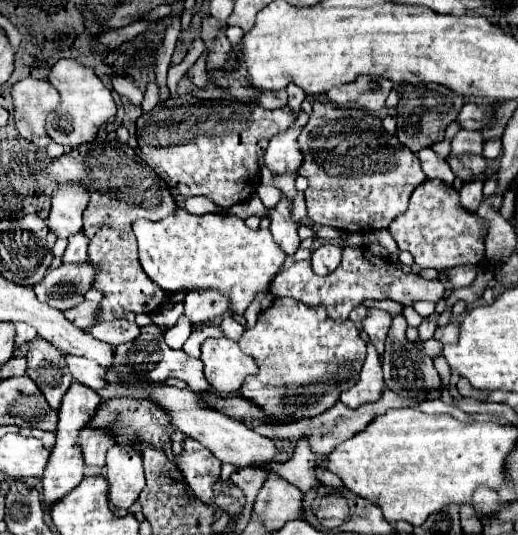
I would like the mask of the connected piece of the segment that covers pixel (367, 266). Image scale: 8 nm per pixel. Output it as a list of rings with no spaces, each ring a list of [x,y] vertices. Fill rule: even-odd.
[[[349,247],[343,251],[343,259],[333,273],[329,273],[325,277],[317,277],[317,273],[313,273],[309,261],[297,261],[287,271],[277,273],[269,293],[273,297],[297,299],[309,307],[325,307],[329,317],[333,321],[341,323],[349,317],[351,309],[361,305],[363,301],[391,299],[391,301],[397,301],[405,307],[413,305],[417,301],[437,303],[445,297],[445,287],[439,279],[429,281],[429,279],[423,279],[415,273],[403,273],[401,267],[393,265],[389,259],[375,257],[367,247]]]

